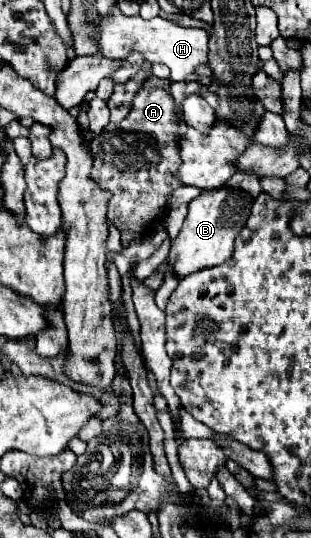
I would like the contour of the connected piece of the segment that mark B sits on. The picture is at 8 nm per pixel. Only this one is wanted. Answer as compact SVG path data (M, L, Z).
M219 187L217 191L201 191L201 195L189 203L187 219L175 243L171 243L169 259L173 263L173 271L183 279L205 267L225 263L233 255L233 241L245 227L245 221L251 213L251 205L253 197L243 189Z

